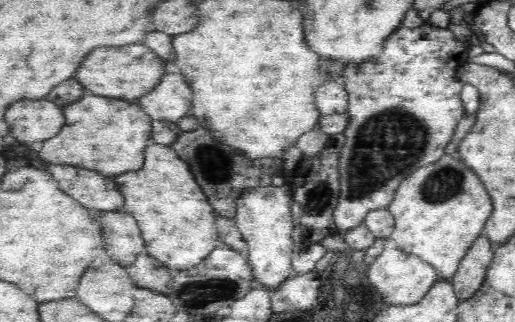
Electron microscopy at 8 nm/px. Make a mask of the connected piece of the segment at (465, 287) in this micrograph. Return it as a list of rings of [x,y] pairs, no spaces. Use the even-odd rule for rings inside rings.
[[[483,233],[478,236],[469,245],[452,275],[451,282],[459,299],[468,298],[480,286],[494,256],[493,243]]]

